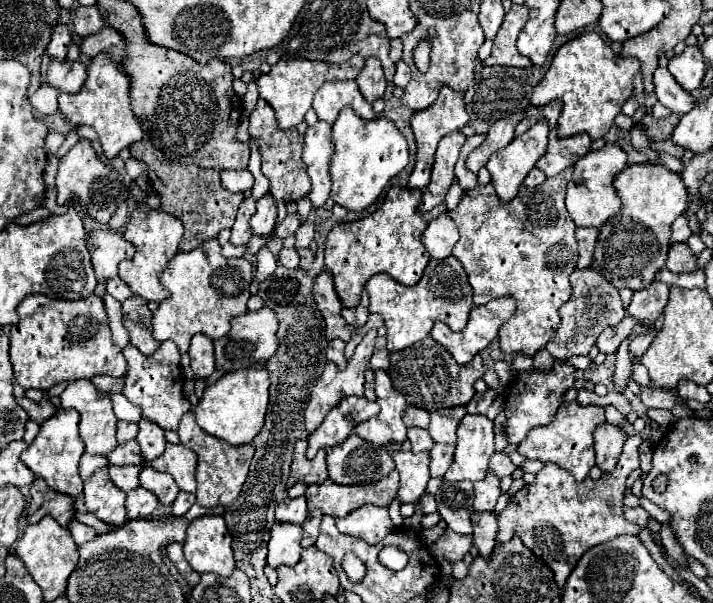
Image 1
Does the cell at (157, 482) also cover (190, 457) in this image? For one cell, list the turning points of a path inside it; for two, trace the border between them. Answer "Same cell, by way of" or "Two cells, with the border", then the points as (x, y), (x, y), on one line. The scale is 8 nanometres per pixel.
Two cells, with the border (150, 464), (156, 471), (166, 472), (172, 475), (172, 477), (176, 480), (176, 483), (178, 484), (179, 490)

